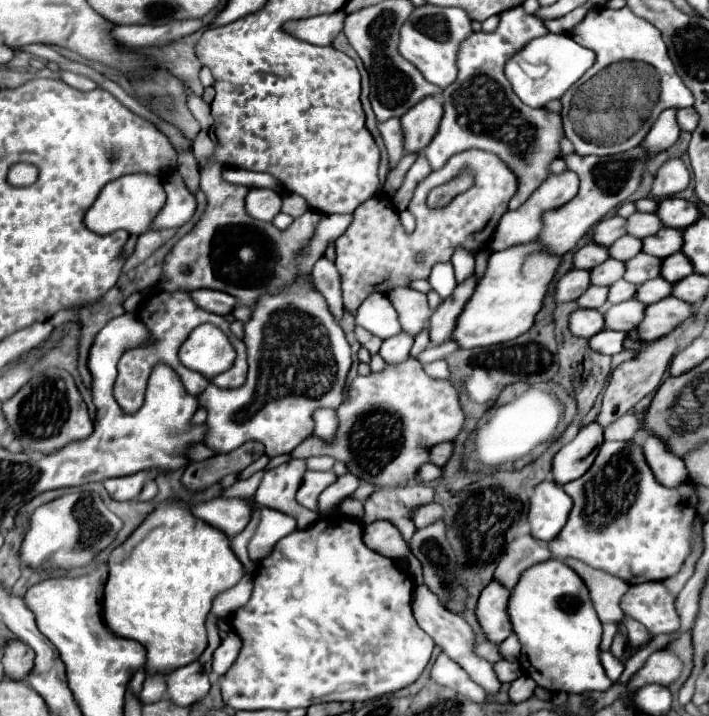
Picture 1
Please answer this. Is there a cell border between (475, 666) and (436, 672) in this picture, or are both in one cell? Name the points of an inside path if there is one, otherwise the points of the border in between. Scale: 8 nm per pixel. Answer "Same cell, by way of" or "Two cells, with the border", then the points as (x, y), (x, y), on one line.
Two cells, with the border (442, 652), (453, 658), (453, 661), (456, 661), (466, 671), (466, 674), (470, 675), (472, 681), (478, 683), (486, 691), (488, 698)

